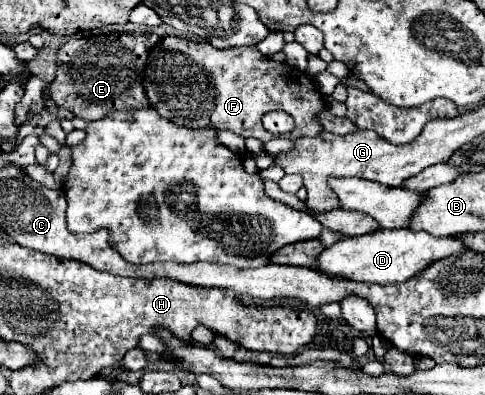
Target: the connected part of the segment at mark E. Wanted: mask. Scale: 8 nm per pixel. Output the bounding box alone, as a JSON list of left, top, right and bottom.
[51,32,161,122]

